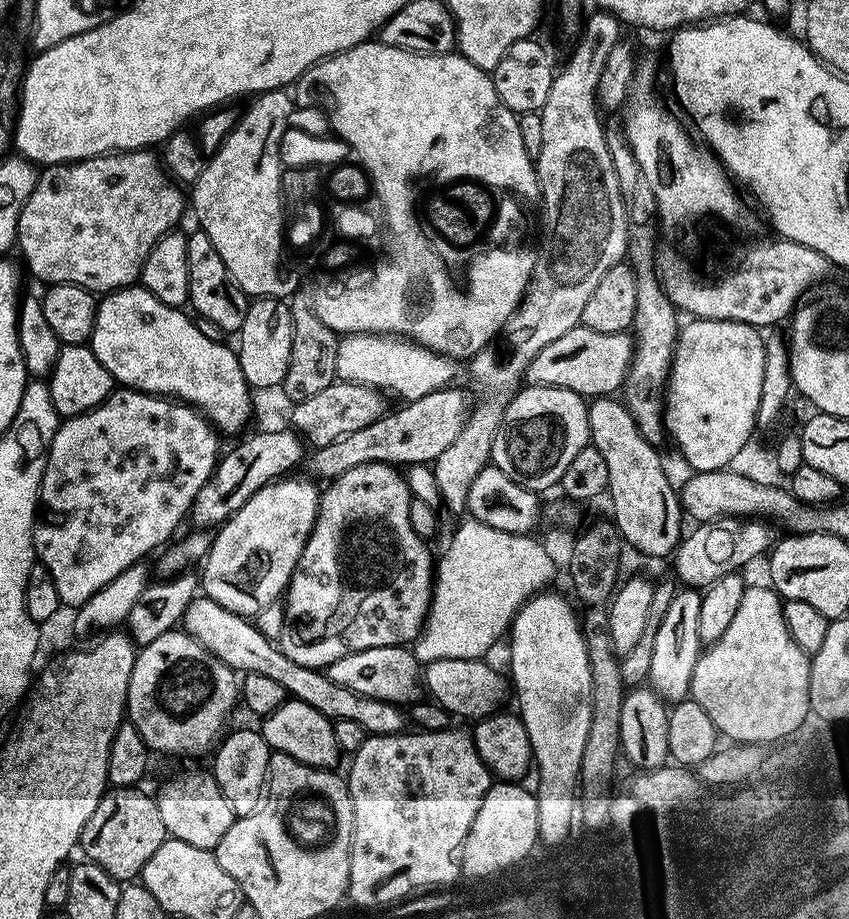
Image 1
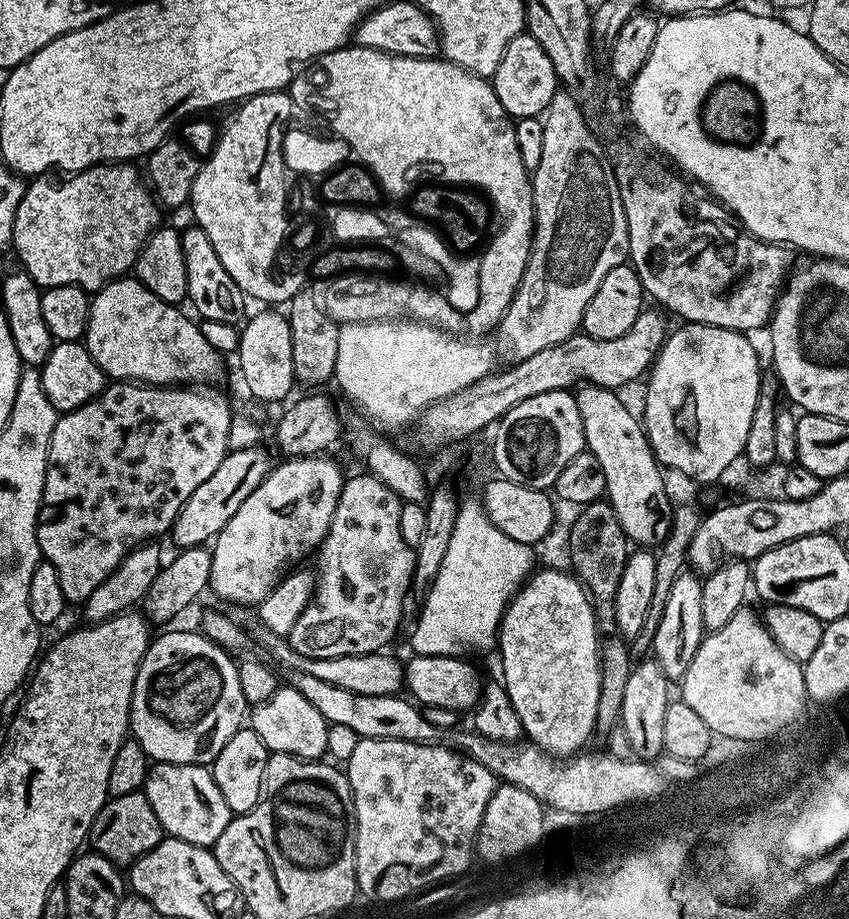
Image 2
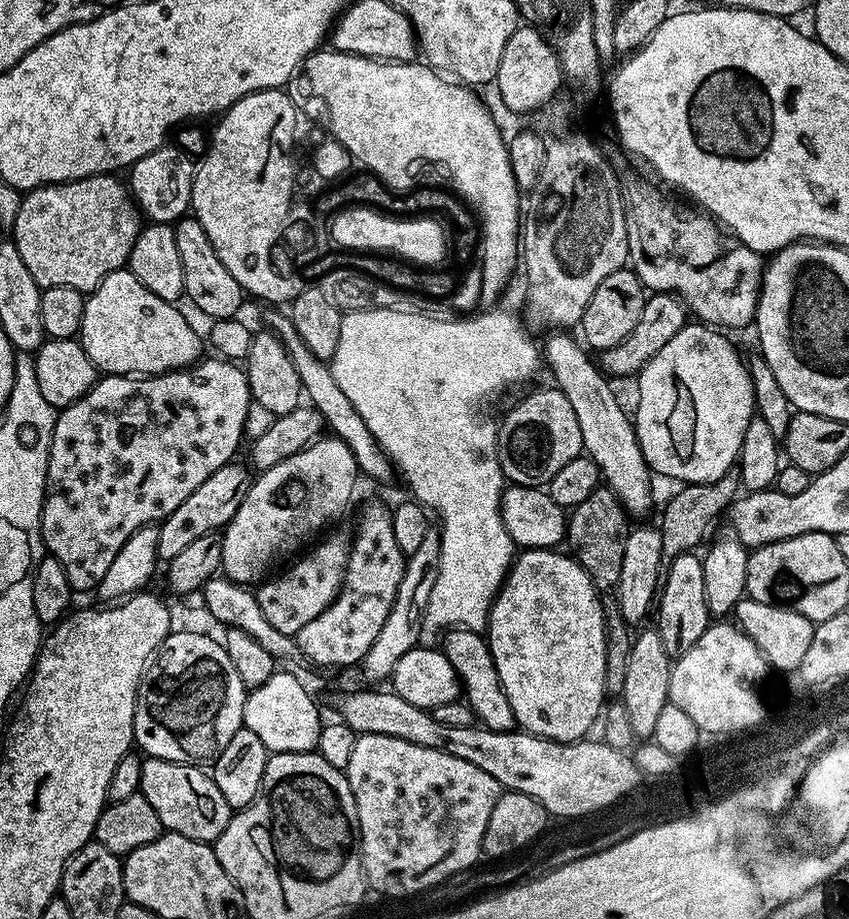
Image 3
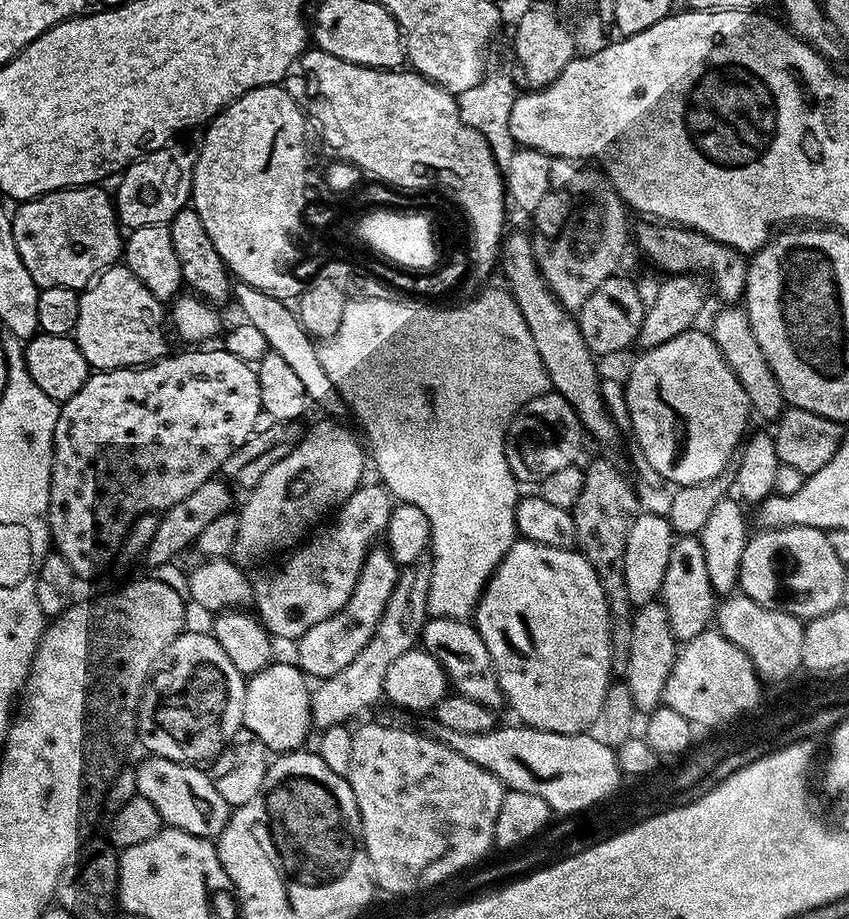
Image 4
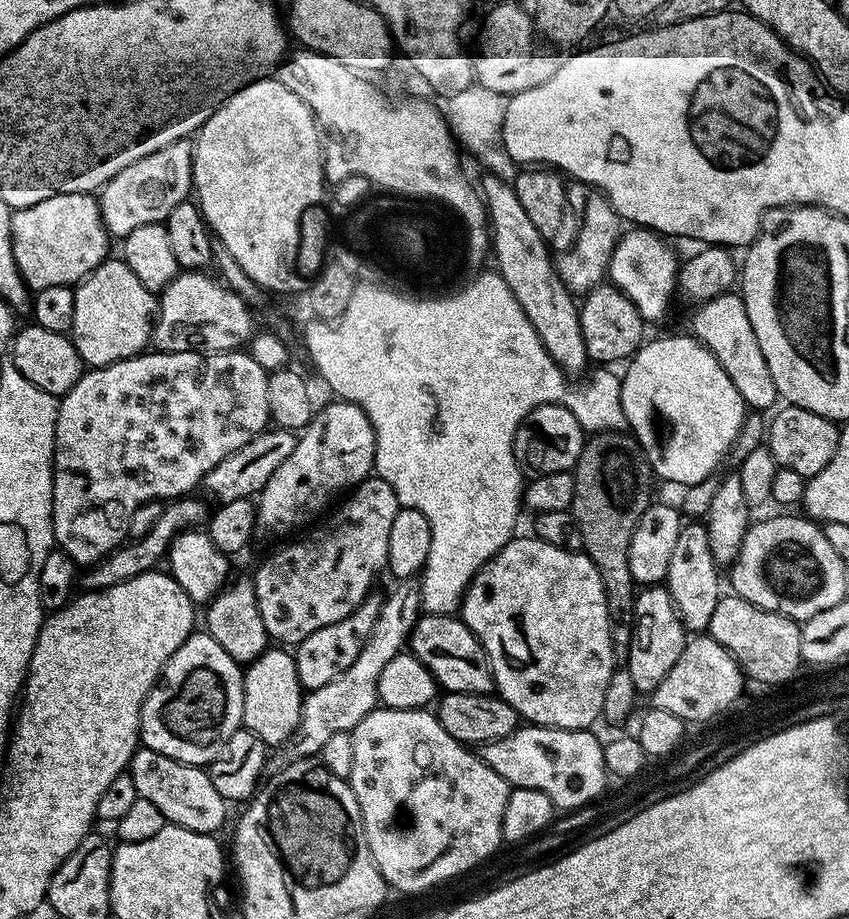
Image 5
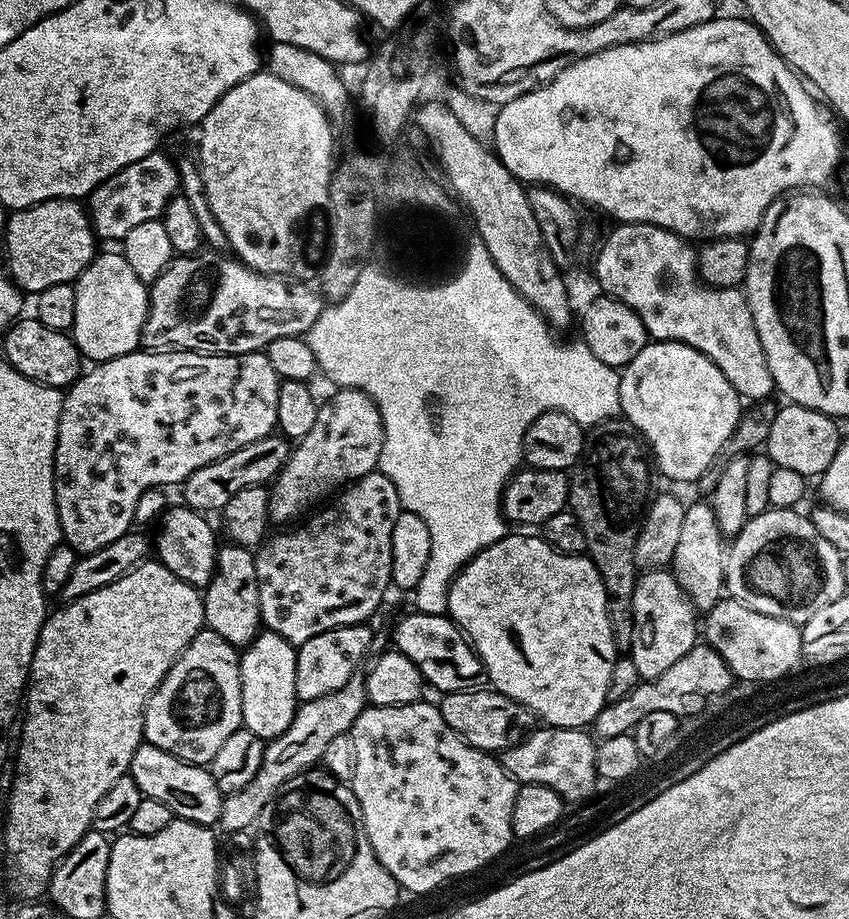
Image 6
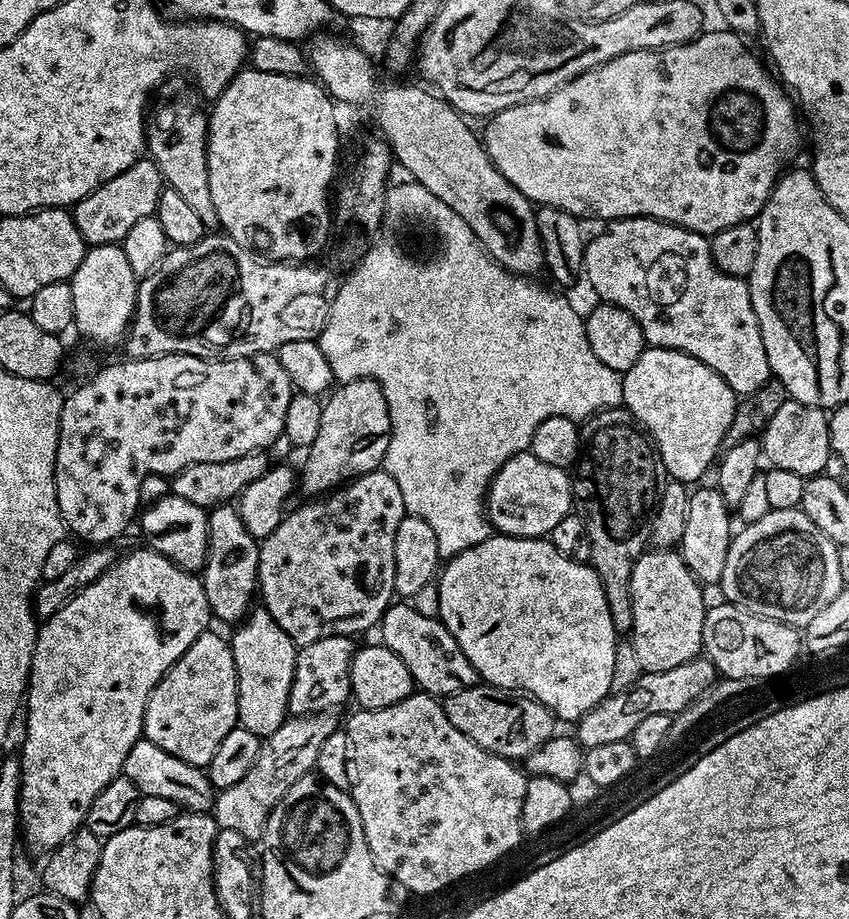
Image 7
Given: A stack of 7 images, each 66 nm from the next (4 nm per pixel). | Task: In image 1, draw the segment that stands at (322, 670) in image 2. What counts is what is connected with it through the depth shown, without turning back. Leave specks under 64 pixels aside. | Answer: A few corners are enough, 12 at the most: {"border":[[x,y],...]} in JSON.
{"border":[[404,646],[358,650],[326,671],[366,698],[408,706],[422,665]]}

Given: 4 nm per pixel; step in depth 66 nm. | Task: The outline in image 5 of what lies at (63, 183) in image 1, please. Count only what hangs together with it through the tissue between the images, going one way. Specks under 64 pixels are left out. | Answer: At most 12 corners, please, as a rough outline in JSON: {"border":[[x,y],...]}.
{"border":[[59,192],[12,214],[32,290],[109,259],[99,199]]}

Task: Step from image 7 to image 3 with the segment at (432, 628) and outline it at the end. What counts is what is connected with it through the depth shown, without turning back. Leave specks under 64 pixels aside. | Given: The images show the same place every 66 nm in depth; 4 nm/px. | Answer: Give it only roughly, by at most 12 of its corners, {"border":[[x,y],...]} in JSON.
{"border":[[465,628],[442,651],[466,703],[492,732],[517,727],[487,639]]}

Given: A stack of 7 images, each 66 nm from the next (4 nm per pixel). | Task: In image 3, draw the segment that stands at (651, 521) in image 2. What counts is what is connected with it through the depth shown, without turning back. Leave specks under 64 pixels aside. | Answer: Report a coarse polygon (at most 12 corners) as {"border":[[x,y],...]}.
{"border":[[567,331],[542,344],[583,451],[629,517],[654,508],[633,417]]}

